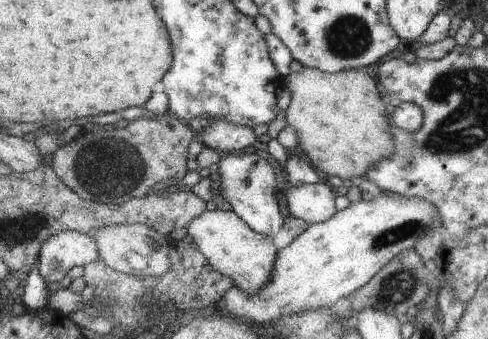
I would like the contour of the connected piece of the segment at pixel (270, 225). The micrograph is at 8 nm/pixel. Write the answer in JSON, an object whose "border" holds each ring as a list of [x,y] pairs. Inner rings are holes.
{"border":[[[233,151],[221,154],[214,168],[216,190],[230,204],[230,209],[255,232],[271,237],[281,228],[284,219],[279,212],[275,191],[273,168],[266,162],[264,155],[255,152],[246,154]]]}

